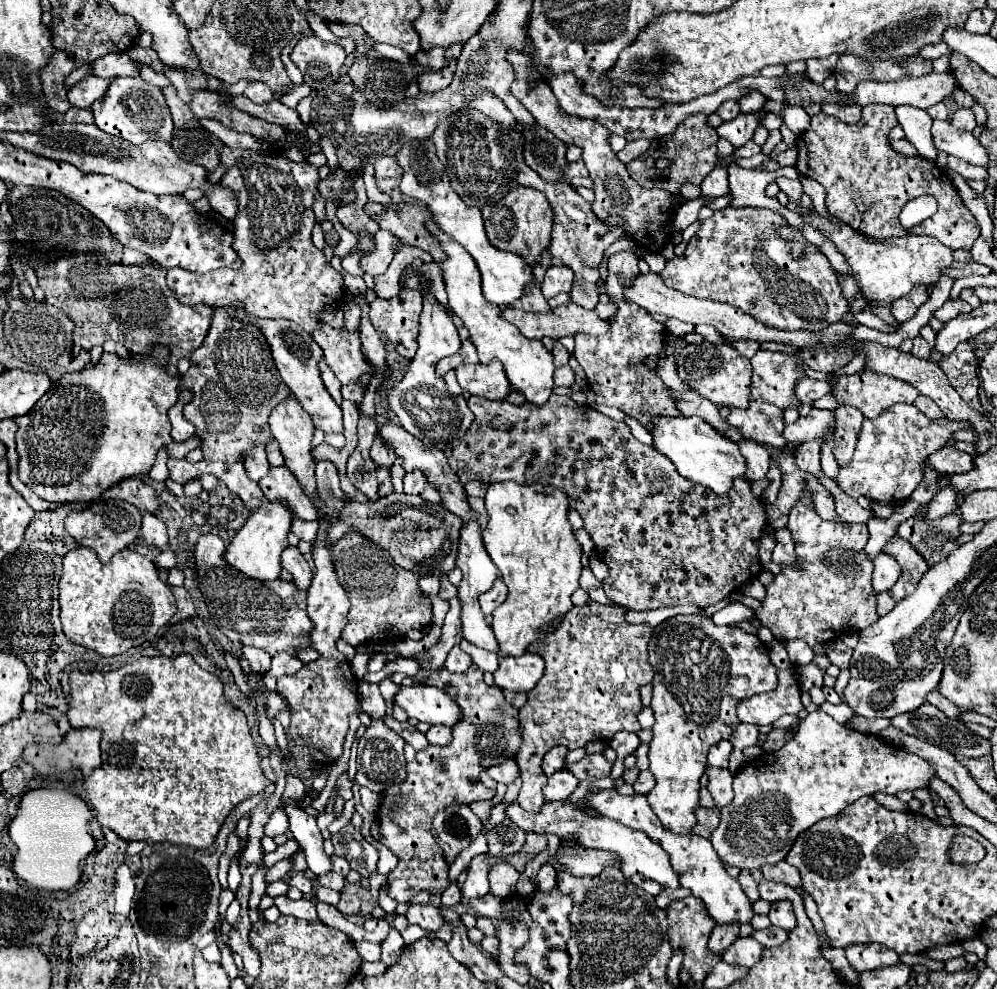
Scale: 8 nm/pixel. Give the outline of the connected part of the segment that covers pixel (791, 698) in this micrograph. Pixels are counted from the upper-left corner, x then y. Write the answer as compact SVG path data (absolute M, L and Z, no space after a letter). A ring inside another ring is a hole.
M795 668L777 670L779 684L773 692L757 694L747 700L741 700L737 706L737 716L747 724L773 724L783 714L797 714L801 704L801 688L797 682Z

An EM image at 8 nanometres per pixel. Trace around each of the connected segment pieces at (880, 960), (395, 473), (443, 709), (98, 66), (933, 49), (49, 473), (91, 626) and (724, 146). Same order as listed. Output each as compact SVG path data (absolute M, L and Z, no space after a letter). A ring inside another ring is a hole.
M851 944L845 948L849 964L857 972L867 972L867 970L877 970L883 966L893 966L899 962L897 952L889 950L887 946L881 944Z
M397 458L395 464L391 466L391 478L393 478L395 492L403 492L403 476L405 476L405 470L401 466L401 458Z
M399 686L395 694L395 704L399 704L407 716L413 716L427 724L445 724L453 726L459 720L459 706L435 686Z
M117 52L117 54L107 54L105 58L99 58L97 62L93 62L93 74L101 76L101 78L117 78L117 76L139 76L141 64L131 60L125 52Z
M941 42L941 44L929 44L929 46L925 46L925 50L921 50L919 54L925 56L925 58L929 58L929 60L935 60L935 58L941 58L941 56L945 56L949 52L951 52L951 48L945 42Z
M103 354L97 366L91 366L81 372L65 374L59 382L49 388L49 394L29 410L29 414L13 418L17 424L17 454L19 454L19 478L29 486L39 498L51 504L87 504L89 500L99 498L113 484L147 474L153 466L155 454L159 448L167 446L169 456L185 458L195 450L201 440L197 436L187 442L173 442L169 432L171 424L167 418L169 406L177 402L179 378L165 374L163 366L153 356L145 356L141 362L135 358L119 358L115 354Z
M89 548L67 552L59 580L59 604L65 636L73 644L103 656L123 654L133 646L155 640L177 610L175 596L171 588L159 580L155 564L129 548L117 552L109 564L101 564L97 554Z
M720 138L717 142L717 148L719 157L723 159L722 167L728 168L728 166L732 163L731 153L733 153L734 147L727 140Z

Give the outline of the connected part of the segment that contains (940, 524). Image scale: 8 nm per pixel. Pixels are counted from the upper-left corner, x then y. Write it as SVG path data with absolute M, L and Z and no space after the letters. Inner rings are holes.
M959 514L939 518L937 522L925 522L925 520L915 522L915 518L909 518L899 524L897 534L907 542L911 542L929 564L935 564L959 546L955 542L961 536L959 524L961 524Z

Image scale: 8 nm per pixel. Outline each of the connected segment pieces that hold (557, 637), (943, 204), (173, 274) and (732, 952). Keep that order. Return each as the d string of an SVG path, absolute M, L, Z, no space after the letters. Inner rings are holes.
M589 600L583 608L569 610L557 628L551 632L545 632L539 640L529 644L529 652L543 656L545 660L545 674L541 676L541 682L529 692L527 704L519 710L519 722L521 722L521 736L523 744L517 752L517 764L523 778L523 788L519 792L517 804L525 810L537 812L545 798L543 788L547 782L547 776L541 770L543 756L553 746L567 746L567 748L583 748L591 740L611 740L617 732L639 732L641 724L637 720L637 714L641 712L643 704L639 698L639 688L653 678L653 668L647 660L647 642L651 636L651 628L647 624L627 624L623 620L625 610L619 606L603 606L593 600Z
M873 104L863 108L863 116L857 124L845 124L833 116L817 114L811 118L811 126L797 138L797 164L799 174L817 180L825 192L827 210L851 224L853 228L869 234L871 238L891 238L907 232L927 234L943 242L945 246L971 248L979 238L979 224L975 216L965 208L951 178L941 168L921 156L901 156L889 144L889 132L897 126L893 106ZM919 194L931 194L939 210L923 220L923 224L905 230L899 222L901 208Z
M227 146L221 152L221 164L227 170L221 182L233 188L239 202L239 212L233 218L233 244L243 266L238 270L220 268L203 276L183 268L169 268L169 288L187 306L235 306L241 302L247 316L293 320L311 334L319 324L319 314L341 304L345 298L343 276L311 240L313 226L317 224L313 214L319 182L317 168L295 164L281 154L261 156L253 150Z
M739 936L725 952L723 952L723 960L729 962L729 964L741 964L741 966L747 966L751 968L753 964L759 962L761 958L761 952L763 952L763 946L751 938L751 936Z

